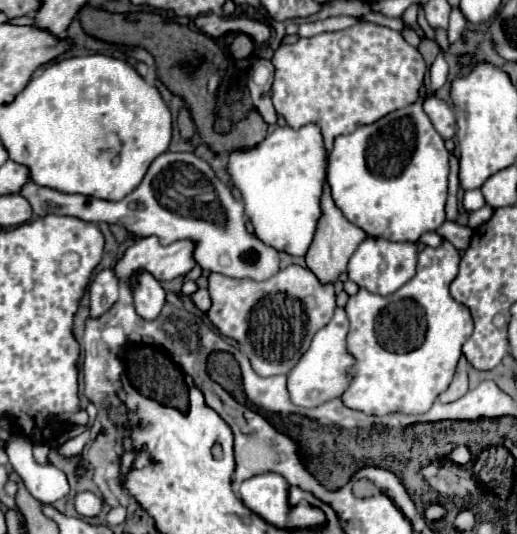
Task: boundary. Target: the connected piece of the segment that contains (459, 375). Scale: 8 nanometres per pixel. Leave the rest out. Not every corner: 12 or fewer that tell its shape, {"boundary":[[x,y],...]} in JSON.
{"boundary":[[460,359],[450,387],[438,399],[442,403],[468,393],[468,361]]}

